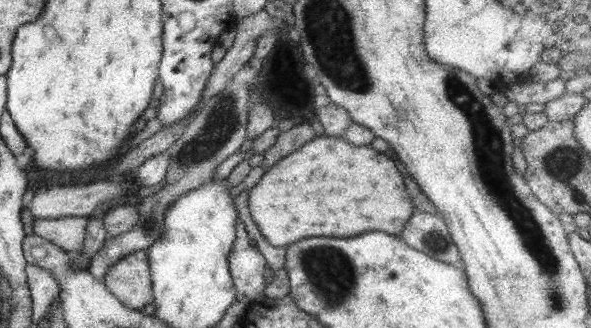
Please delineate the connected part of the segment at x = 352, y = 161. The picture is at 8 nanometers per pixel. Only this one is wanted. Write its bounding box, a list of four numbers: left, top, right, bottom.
[248,136,415,248]

